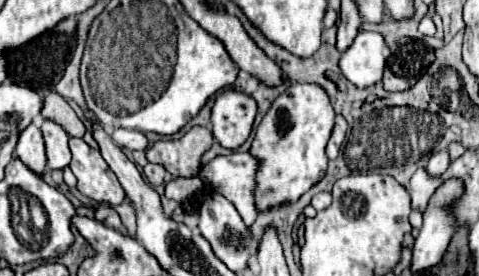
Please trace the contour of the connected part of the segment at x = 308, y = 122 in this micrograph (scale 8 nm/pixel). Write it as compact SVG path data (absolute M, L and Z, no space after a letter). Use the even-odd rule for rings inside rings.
M293 82L281 96L271 102L271 108L263 116L261 124L255 130L253 144L249 154L257 158L257 190L255 202L257 212L265 212L269 208L297 202L301 194L305 194L311 186L315 186L327 172L327 154L325 146L331 138L331 130L335 126L335 112L323 88L315 84L299 84ZM285 112L291 128L277 130L280 113Z

